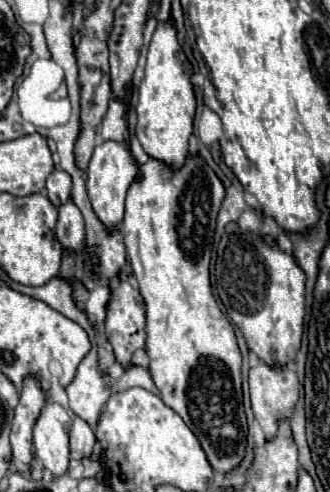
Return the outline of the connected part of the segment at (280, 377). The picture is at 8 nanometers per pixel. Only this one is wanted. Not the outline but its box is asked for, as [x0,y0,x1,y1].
[248,360,298,438]

